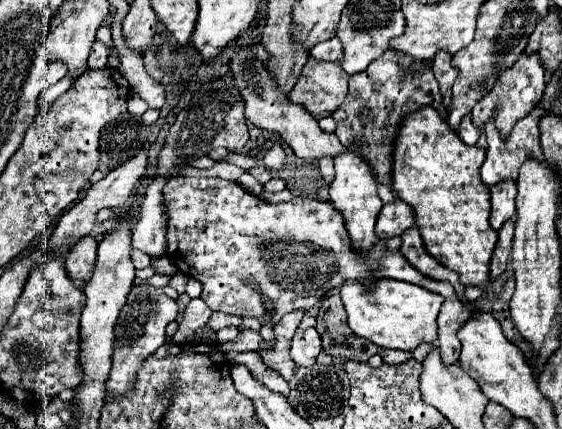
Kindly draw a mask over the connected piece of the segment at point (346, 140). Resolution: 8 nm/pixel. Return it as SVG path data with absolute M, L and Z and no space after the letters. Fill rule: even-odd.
M385 51L369 69L349 77L349 93L341 107L335 109L333 119L337 123L335 135L345 147L353 147L377 173L377 181L391 187L391 153L393 139L399 131L401 119L407 113L417 111L423 105L431 105L445 119L447 109L441 103L439 85L433 77L431 67L425 67L419 75L411 75L409 67L411 57L405 57L397 51ZM357 143L357 147L355 147Z

